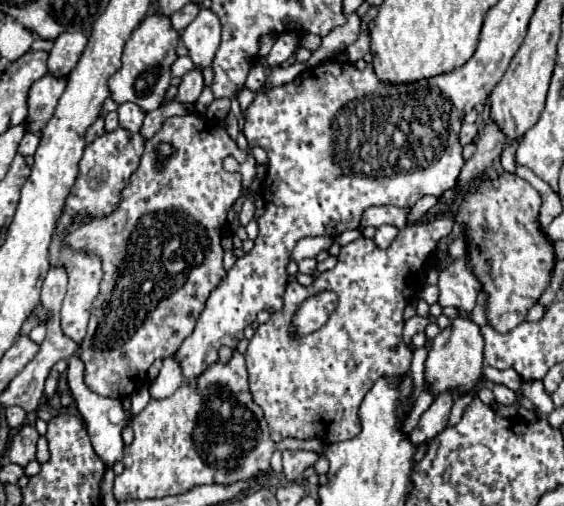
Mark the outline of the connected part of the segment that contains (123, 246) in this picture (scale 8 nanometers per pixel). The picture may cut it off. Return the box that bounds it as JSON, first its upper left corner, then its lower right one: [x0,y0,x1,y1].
[64,113,246,399]

